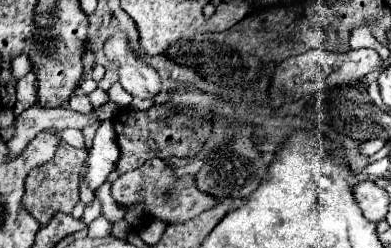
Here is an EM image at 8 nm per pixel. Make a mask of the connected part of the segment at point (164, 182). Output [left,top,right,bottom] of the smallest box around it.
[111,158,217,224]

